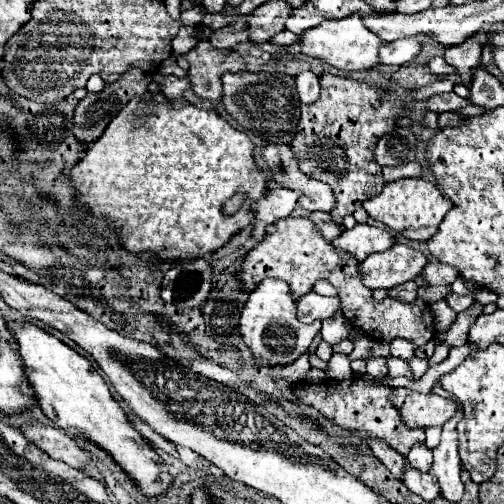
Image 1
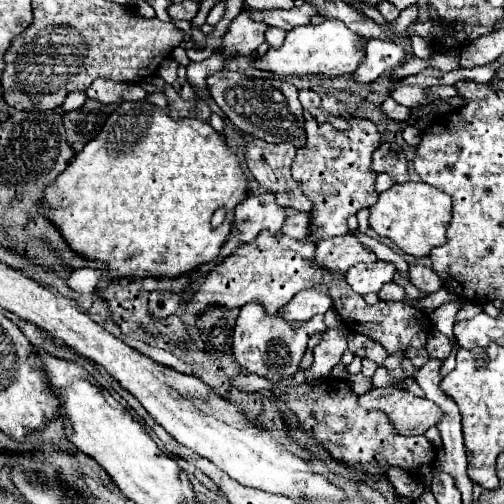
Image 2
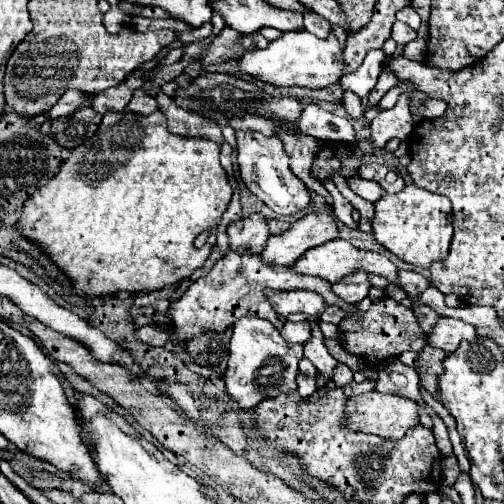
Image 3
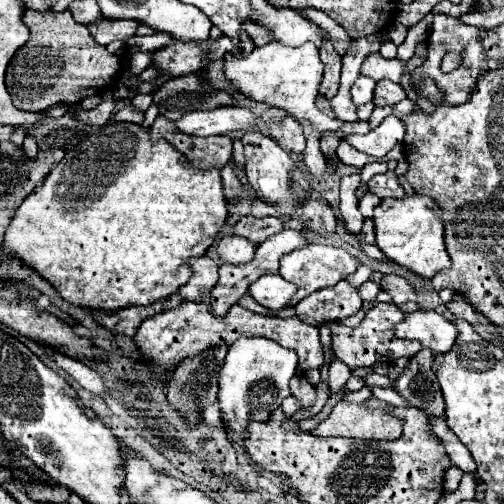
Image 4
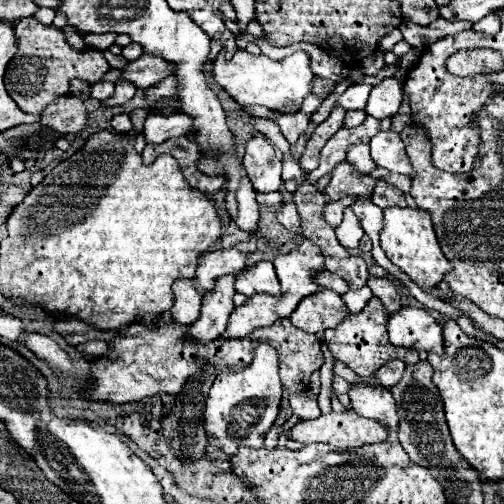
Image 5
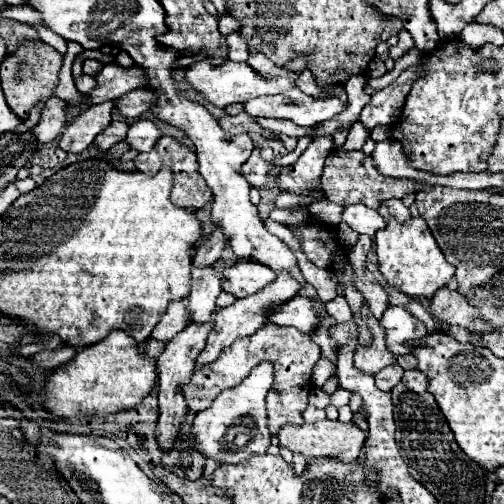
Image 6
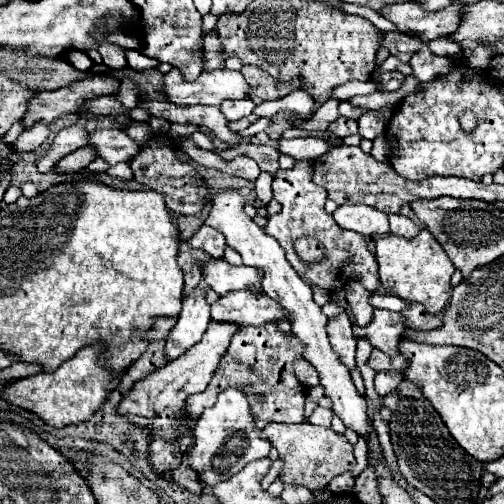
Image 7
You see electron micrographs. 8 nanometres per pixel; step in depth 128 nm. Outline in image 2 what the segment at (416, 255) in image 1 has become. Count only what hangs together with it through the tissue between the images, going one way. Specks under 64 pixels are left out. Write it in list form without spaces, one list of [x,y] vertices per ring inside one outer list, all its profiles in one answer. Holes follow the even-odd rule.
[[[378,260],[372,264],[356,264],[346,272],[346,282],[356,294],[364,296],[368,292],[378,292],[382,284],[392,282],[394,270],[396,266],[384,260]]]

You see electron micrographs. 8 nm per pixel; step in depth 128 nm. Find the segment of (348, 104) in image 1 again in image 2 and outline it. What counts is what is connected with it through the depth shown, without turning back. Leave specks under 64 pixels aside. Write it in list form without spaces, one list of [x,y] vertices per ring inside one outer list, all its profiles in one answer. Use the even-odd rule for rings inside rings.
[[[332,96],[322,98],[322,108],[344,116],[350,122],[350,130],[338,132],[330,124],[318,124],[306,114],[306,146],[298,150],[292,162],[292,176],[300,184],[300,190],[314,202],[314,212],[310,212],[310,236],[304,242],[318,244],[320,240],[344,236],[348,232],[348,216],[356,214],[362,208],[370,208],[378,200],[374,190],[376,174],[372,174],[372,152],[380,146],[378,126],[370,120],[356,120],[344,110],[344,104]]]

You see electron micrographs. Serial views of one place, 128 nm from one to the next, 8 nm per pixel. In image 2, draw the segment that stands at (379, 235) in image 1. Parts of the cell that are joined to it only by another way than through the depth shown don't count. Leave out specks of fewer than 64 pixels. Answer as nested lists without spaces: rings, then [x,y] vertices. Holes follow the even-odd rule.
[[[352,234],[318,242],[314,254],[314,264],[318,268],[340,274],[346,274],[348,268],[352,268],[358,262],[376,262],[376,260],[378,260],[376,254],[370,252],[366,246],[362,246]]]

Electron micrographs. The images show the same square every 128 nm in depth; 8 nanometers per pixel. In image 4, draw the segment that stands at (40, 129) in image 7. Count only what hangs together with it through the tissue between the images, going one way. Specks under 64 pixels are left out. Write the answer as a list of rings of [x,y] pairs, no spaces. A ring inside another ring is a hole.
[[[102,98],[98,108],[80,112],[80,120],[84,120],[84,124],[88,124],[88,126],[104,126],[108,122],[114,106],[116,106],[114,98]]]

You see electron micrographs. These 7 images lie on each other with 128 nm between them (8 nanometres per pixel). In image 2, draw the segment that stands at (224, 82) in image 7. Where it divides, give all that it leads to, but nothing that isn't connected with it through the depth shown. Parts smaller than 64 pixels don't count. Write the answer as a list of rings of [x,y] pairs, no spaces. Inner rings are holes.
[[[324,20],[320,26],[300,26],[286,34],[286,40],[280,48],[270,48],[264,56],[258,56],[252,66],[258,70],[268,70],[278,76],[324,76],[338,78],[352,74],[364,58],[364,50],[358,50],[356,44],[362,36],[346,28],[340,20]],[[358,230],[356,231],[357,232],[353,232],[353,234],[363,245],[373,251],[378,259],[394,263],[400,274],[407,279],[409,278],[409,265],[405,262],[401,255],[395,253],[378,240],[368,237],[365,234],[360,233]]]

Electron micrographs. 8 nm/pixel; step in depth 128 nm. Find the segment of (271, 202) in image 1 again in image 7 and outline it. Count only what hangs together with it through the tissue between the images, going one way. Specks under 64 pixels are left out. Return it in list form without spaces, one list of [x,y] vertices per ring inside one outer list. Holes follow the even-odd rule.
[[[196,288],[188,298],[182,302],[182,312],[178,314],[178,322],[170,330],[164,346],[164,356],[168,360],[176,360],[182,356],[192,344],[202,340],[210,324],[210,304],[206,302],[206,292]]]

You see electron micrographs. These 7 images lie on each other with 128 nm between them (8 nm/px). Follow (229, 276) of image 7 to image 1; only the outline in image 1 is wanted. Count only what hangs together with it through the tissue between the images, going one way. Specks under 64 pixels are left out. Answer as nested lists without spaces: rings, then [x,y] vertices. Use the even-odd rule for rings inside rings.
[[[308,292],[306,296],[296,300],[296,308],[298,308],[298,320],[300,322],[326,320],[340,308],[340,300],[338,298],[320,296],[316,292]]]

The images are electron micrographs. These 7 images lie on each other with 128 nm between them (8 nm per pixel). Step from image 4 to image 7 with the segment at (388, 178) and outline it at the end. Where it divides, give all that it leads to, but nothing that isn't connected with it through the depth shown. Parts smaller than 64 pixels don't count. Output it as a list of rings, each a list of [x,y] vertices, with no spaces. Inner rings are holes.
[[[390,214],[390,232],[396,234],[396,236],[404,236],[404,238],[412,238],[416,236],[416,232],[420,232],[420,228],[406,216],[400,216],[400,214]]]

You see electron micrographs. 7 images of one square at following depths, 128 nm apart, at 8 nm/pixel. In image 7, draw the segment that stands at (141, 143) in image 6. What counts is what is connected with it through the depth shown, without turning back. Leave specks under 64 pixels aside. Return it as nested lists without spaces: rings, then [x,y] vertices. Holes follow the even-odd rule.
[[[116,128],[90,132],[88,146],[92,146],[96,150],[96,156],[100,156],[108,166],[130,162],[130,158],[138,154],[138,146],[128,138],[128,134]]]

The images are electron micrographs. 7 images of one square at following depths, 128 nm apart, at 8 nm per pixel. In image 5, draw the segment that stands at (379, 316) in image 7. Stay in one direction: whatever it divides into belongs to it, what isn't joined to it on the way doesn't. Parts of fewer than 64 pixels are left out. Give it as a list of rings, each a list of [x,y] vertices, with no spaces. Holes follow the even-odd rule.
[[[402,306],[400,312],[388,318],[390,344],[400,348],[414,348],[418,352],[444,352],[442,326],[424,308]]]

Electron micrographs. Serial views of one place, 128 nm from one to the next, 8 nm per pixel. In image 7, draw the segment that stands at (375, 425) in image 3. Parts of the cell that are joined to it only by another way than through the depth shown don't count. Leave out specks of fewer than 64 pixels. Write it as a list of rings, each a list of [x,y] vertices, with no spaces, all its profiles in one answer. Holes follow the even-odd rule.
[[[308,422],[268,424],[266,428],[262,428],[262,436],[270,440],[270,444],[278,450],[280,458],[284,460],[284,466],[278,476],[284,486],[304,486],[316,492],[326,488],[334,476],[348,472],[356,464],[356,458],[352,454],[354,446],[346,440],[346,436],[338,436],[332,428],[314,426]]]

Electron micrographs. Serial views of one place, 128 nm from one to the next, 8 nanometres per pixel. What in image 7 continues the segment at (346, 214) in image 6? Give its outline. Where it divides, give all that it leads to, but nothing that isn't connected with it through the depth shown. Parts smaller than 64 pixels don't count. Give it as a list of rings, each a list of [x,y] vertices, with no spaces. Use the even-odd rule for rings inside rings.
[[[352,204],[338,206],[334,212],[334,220],[344,230],[354,230],[362,236],[384,236],[388,234],[388,216],[372,206]]]

